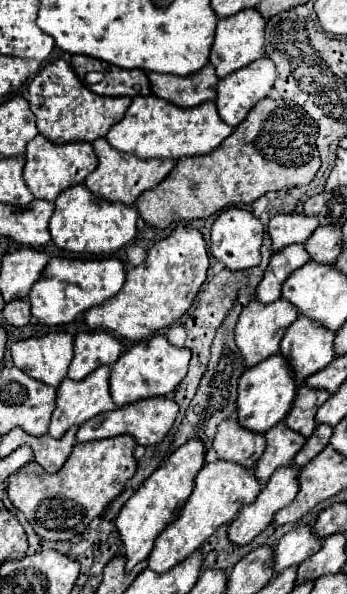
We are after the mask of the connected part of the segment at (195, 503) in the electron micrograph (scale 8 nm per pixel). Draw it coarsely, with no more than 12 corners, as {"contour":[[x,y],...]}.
{"contour":[[205,463],[179,517],[155,541],[165,573],[255,501],[251,469]]}

